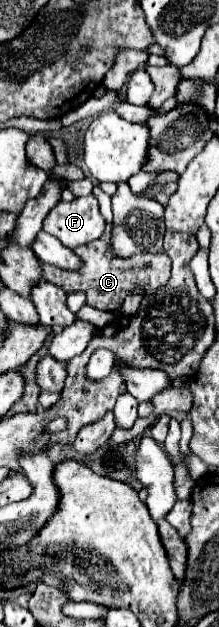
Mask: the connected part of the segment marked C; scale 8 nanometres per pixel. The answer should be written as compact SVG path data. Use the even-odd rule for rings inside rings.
M94 240L90 244L78 246L74 250L82 260L84 266L78 272L66 272L62 268L42 264L42 278L60 286L66 294L72 292L84 292L88 296L88 306L98 308L98 310L120 310L124 298L132 294L136 288L144 290L144 296L150 296L150 292L156 292L170 280L170 258L160 252L160 254L136 254L132 258L118 258L106 250L104 240Z

